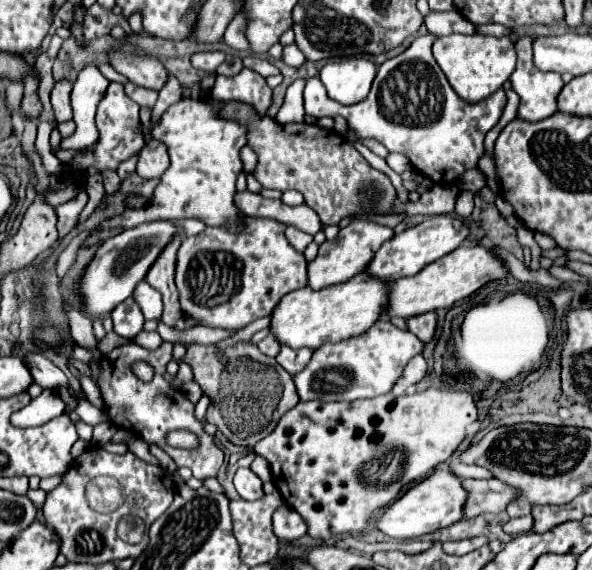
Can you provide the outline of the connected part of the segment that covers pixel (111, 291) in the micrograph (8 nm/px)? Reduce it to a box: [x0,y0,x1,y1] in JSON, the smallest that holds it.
[82,221,184,315]

